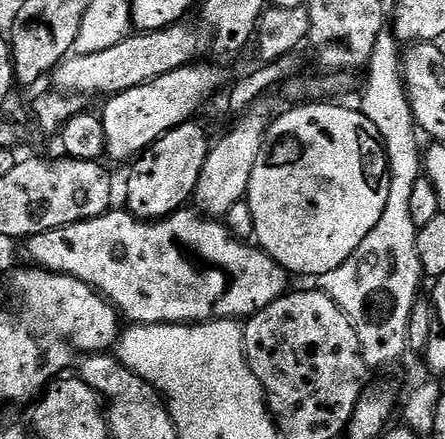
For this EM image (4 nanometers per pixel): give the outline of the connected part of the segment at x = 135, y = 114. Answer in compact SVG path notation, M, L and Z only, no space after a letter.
M196 66L183 67L174 73L166 73L154 81L111 96L105 102L108 104L105 105L104 112L99 112L98 115L103 154L109 155L112 159L135 160L170 129L189 122L195 116L192 114L203 103L207 104L226 83L222 68Z

